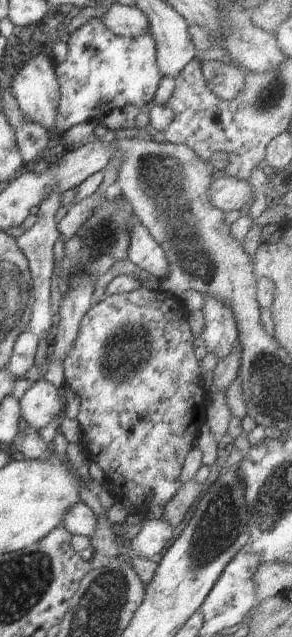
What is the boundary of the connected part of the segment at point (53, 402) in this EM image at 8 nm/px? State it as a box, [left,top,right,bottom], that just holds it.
[18,378,64,431]

